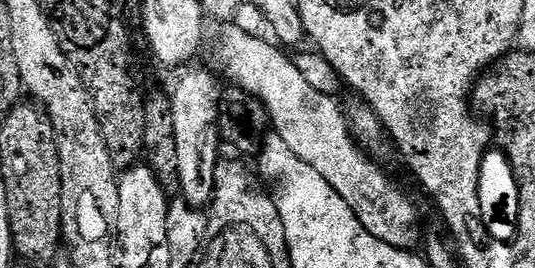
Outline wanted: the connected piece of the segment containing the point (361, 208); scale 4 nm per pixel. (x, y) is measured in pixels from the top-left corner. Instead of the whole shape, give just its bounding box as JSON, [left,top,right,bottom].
[218,26,418,250]

